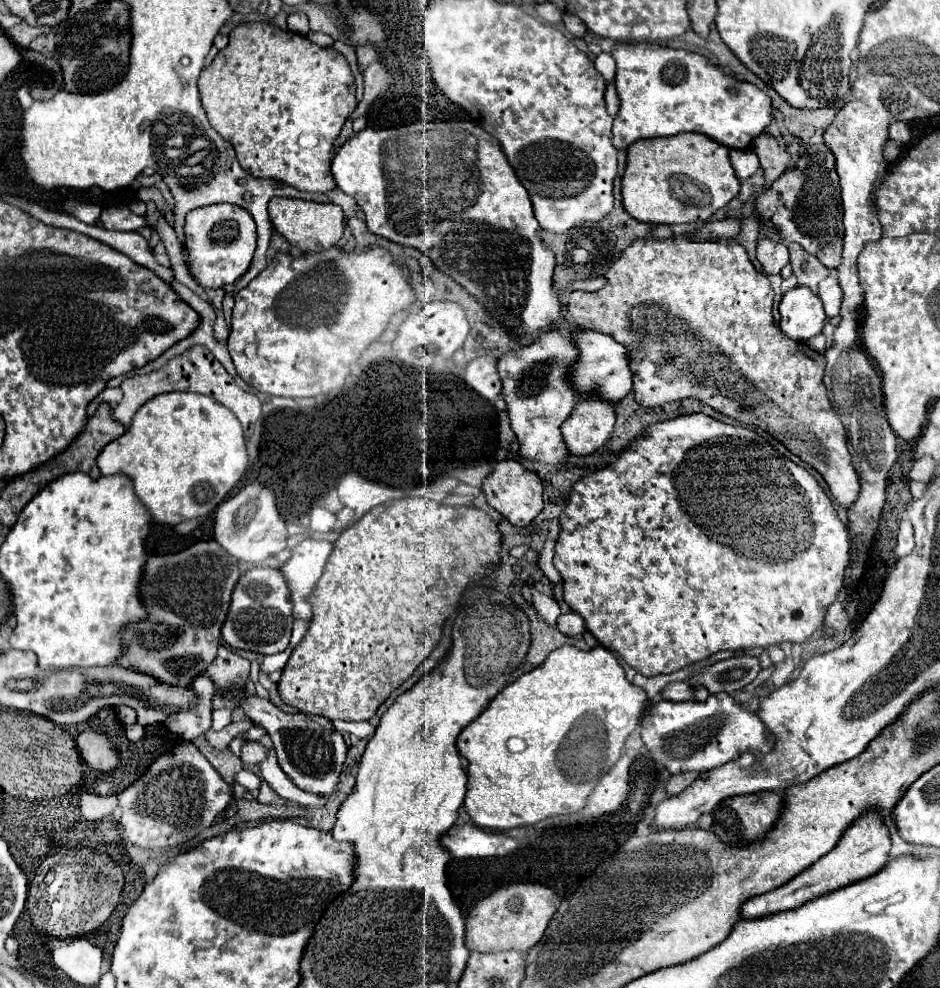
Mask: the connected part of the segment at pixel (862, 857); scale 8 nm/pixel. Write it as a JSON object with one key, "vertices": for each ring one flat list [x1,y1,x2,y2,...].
{"vertices":[[866,813,864,817,856,819,856,823,852,823,850,829,846,829,840,843,828,855,820,857,804,873,796,875,792,881,784,883,782,887,774,891,748,899,742,905,740,919,760,919,760,917,768,917,786,909,798,909,800,905,812,901,814,897,822,897,822,893,832,893,840,887,848,887,854,881,862,881,864,877,870,877,872,873,878,873,880,869,884,869,884,865,890,861,888,851,890,851,890,837,880,815]]}

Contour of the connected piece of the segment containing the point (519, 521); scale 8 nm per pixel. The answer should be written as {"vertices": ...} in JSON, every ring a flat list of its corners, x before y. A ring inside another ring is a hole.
{"vertices":[[518,459,496,461,492,473,484,479,482,491,486,501,516,527,526,527,536,517,536,513,542,511,542,481,536,471,526,469]]}

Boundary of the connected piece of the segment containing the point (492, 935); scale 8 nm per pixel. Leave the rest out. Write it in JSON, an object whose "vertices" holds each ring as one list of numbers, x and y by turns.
{"vertices":[[510,883,480,899,466,915,466,947,470,951,522,951,526,953,544,935,548,921,556,913,560,897,540,883]]}

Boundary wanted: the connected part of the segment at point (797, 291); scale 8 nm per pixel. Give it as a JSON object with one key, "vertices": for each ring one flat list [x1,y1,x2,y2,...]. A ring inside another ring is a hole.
{"vertices":[[798,285,784,293,780,301,780,329,796,339,808,341,824,329,826,315,818,295,804,285]]}

